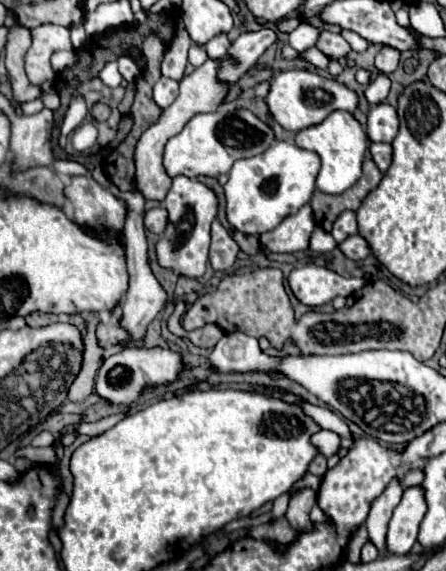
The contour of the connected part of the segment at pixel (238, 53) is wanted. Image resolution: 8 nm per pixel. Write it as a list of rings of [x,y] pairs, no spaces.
[[[261,27],[255,33],[239,35],[219,63],[217,81],[227,85],[237,83],[239,77],[245,75],[265,53],[265,49],[275,41],[277,41],[277,33],[271,27]]]

